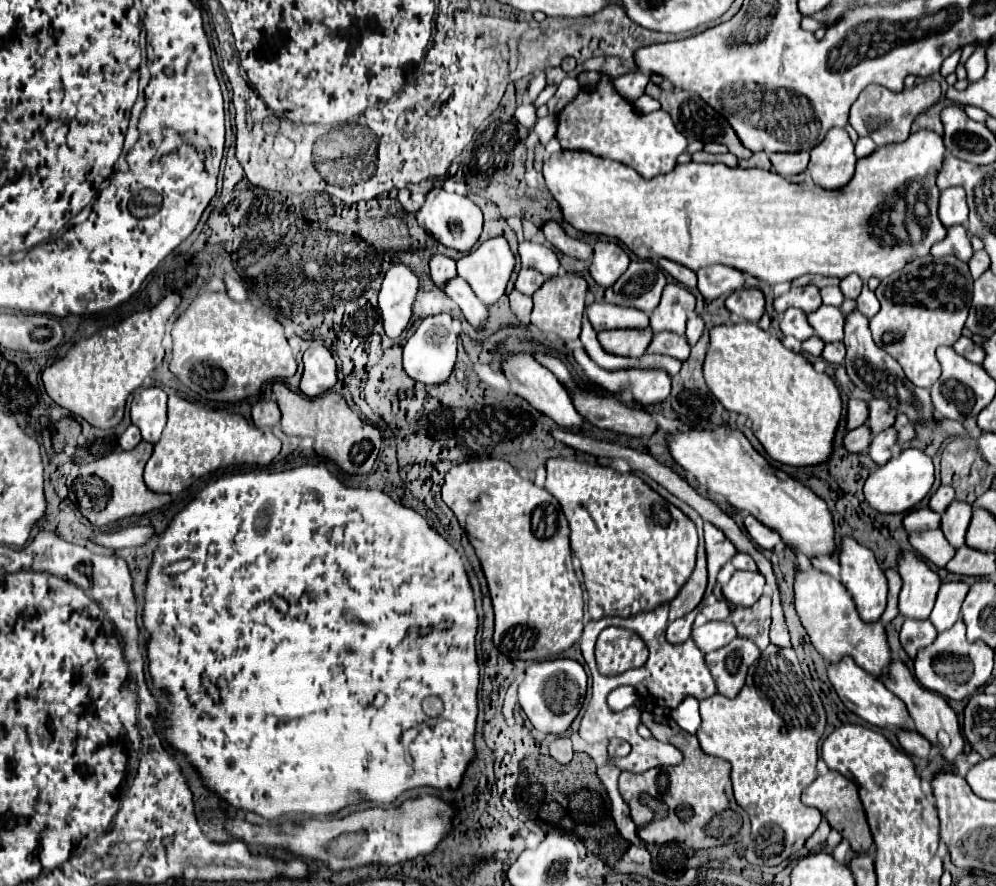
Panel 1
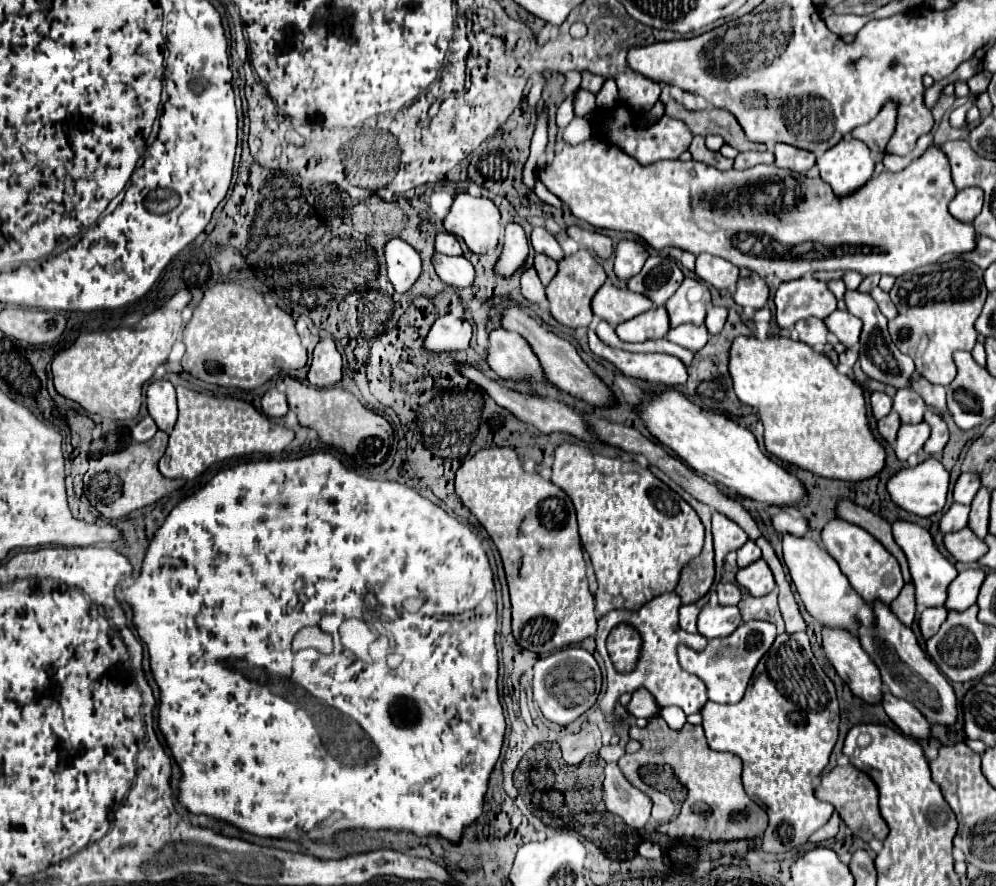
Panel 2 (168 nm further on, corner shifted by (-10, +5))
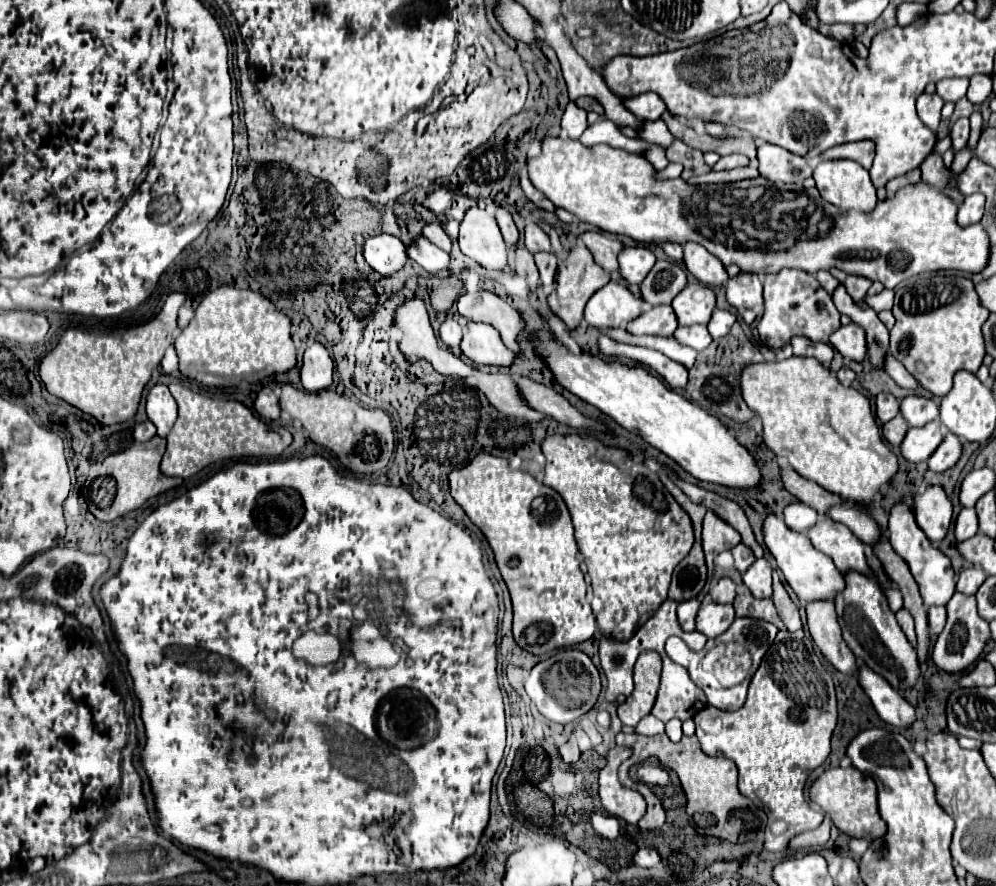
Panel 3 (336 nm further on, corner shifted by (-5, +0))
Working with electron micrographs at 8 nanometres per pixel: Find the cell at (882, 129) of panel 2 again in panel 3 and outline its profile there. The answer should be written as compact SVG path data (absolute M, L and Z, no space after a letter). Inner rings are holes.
M854 141L854 143L846 143L846 145L836 145L832 149L828 149L826 153L822 153L824 159L852 159L856 163L860 163L864 169L872 167L872 159L874 159L874 149L876 145L872 141Z

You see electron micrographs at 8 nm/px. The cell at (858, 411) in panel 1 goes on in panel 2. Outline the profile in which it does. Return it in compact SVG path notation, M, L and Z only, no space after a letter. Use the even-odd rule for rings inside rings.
M873 392L871 394L871 410L873 410L873 416L879 420L883 416L887 416L893 408L893 400L891 396L887 396L885 392Z

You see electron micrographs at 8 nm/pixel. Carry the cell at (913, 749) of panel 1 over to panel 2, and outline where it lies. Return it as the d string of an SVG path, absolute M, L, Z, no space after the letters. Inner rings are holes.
M883 692L883 708L905 736L913 736L917 740L929 736L927 718L911 702L899 700L891 696L891 692Z

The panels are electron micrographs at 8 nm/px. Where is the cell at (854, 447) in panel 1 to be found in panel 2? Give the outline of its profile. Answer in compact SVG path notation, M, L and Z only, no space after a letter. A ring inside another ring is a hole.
M891 412L889 416L885 416L885 418L881 418L881 420L877 422L879 434L881 434L889 444L895 442L899 426L901 426L901 420L899 420L899 414L897 414L897 412Z

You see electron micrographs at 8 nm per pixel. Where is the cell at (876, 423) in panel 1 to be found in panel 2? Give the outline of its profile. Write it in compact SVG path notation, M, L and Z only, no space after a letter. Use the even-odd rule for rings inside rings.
M901 388L893 398L893 410L901 416L903 424L919 424L923 422L927 404L921 398L921 410L919 410L919 394L913 392L911 388Z

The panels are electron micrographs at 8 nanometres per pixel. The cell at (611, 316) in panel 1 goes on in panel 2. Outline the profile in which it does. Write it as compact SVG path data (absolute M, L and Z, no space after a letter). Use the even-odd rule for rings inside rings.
M605 282L593 296L591 308L595 316L603 318L615 328L621 322L627 322L639 316L641 312L651 310L653 304L643 294L635 294L629 292L629 288L617 288L611 282Z

